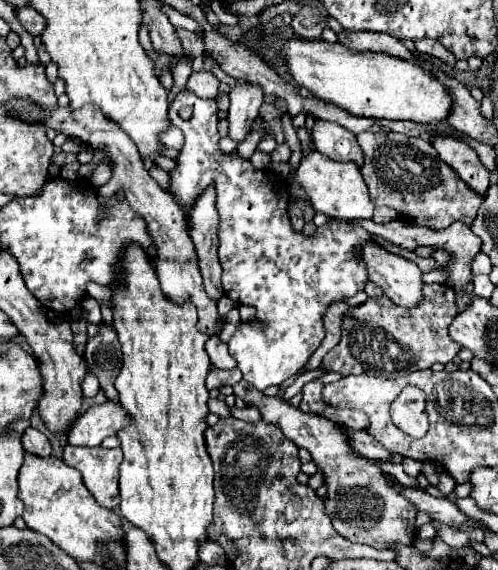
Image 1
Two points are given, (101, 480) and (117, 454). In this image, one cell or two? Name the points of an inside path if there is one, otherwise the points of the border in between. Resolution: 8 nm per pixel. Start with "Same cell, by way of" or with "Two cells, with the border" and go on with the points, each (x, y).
Same cell, by way of (117, 461)

